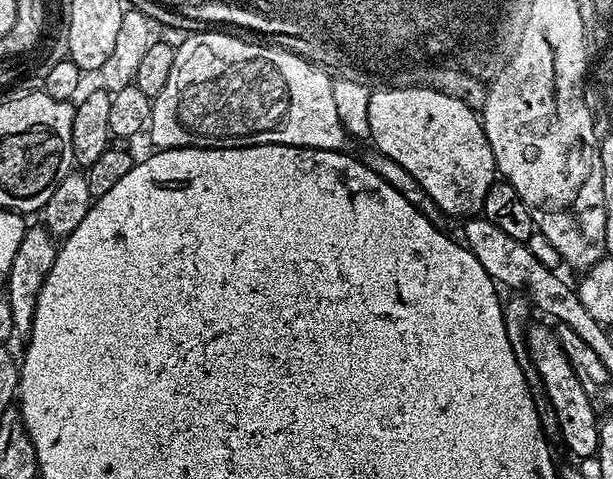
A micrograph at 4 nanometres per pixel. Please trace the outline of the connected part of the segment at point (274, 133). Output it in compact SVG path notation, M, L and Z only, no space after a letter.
M192 32L189 39L176 48L170 77L166 79L162 92L158 92L158 96L152 99L152 120L146 127L146 134L152 137L153 147L173 150L175 146L230 148L282 144L343 151L344 141L349 141L350 136L344 131L342 120L338 120L332 87L333 75L292 50L276 44L264 45L268 46L243 42L232 34Z

